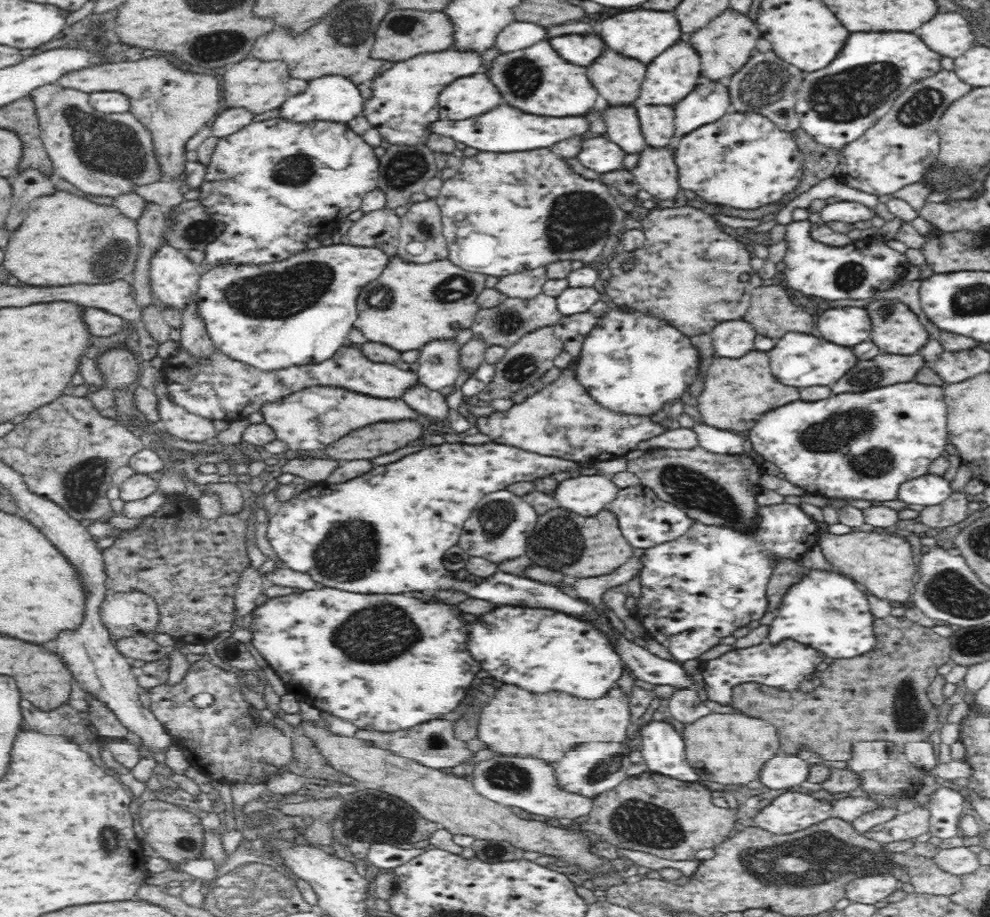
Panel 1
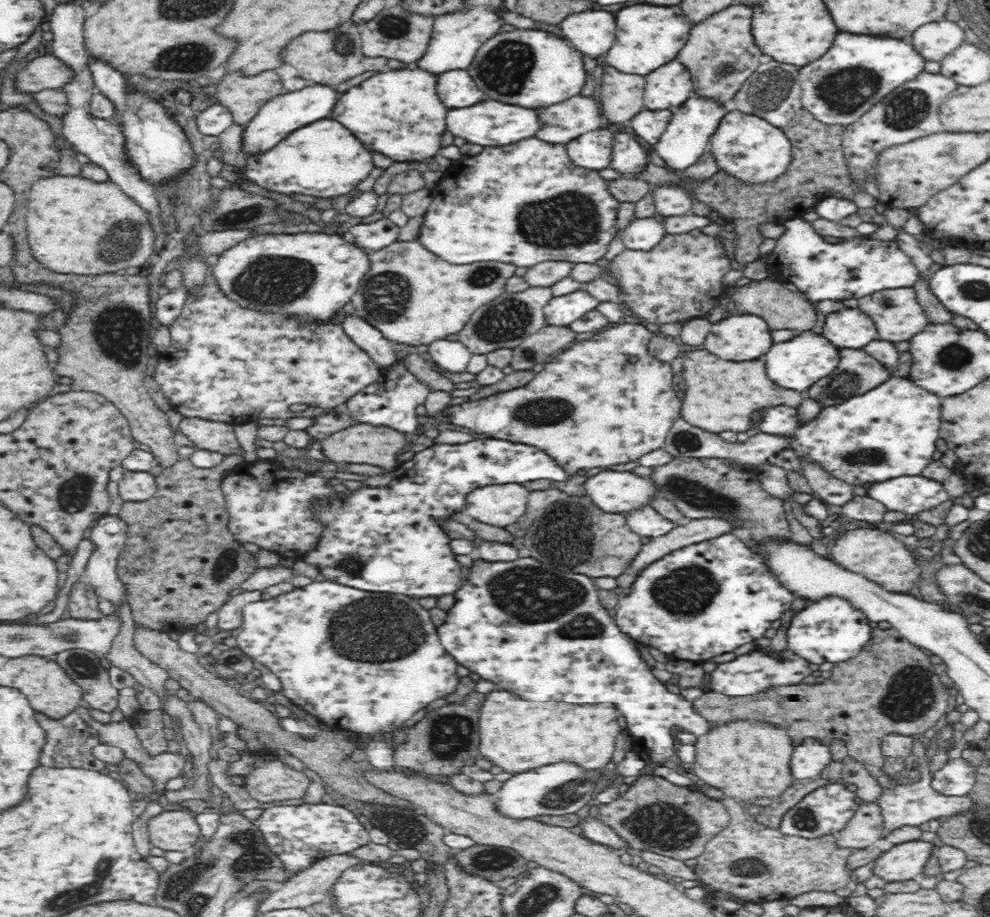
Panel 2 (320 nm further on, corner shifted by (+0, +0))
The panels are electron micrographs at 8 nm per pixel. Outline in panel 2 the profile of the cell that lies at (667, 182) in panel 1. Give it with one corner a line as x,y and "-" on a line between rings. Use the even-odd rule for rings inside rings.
656,185
653,190
655,212
662,220
668,216
684,216
691,212
692,198
679,185

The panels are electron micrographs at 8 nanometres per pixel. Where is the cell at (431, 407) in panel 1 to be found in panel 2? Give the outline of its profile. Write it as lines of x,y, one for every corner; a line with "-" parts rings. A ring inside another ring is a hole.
346,313
340,325
344,326
345,333
374,359
382,371
392,369
396,362
393,341
384,338
374,326
370,326
354,313

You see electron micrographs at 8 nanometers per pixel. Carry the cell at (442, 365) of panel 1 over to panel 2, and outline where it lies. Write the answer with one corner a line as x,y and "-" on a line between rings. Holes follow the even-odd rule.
393,343
392,347
394,347
394,355
396,355
396,362
398,363
394,362
389,371
382,371
379,380
352,396
344,406
348,408
347,413
352,412
352,416
356,416
356,422
360,422
360,424
390,426
398,432
414,434
419,426
416,408
425,404
426,397
431,391
402,364
406,355
415,352
415,347
400,343

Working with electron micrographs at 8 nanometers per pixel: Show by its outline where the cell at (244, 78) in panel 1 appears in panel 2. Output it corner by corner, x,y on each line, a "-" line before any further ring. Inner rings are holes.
236,71
219,80
217,102
223,104
233,116
233,124
246,125
268,102
284,92
280,76
264,71
256,76
244,76

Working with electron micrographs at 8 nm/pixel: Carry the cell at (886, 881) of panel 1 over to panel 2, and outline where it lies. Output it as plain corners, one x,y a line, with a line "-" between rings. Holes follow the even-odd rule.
920,839
896,844
875,860
874,874
884,878
886,883
920,878
934,847
933,842

